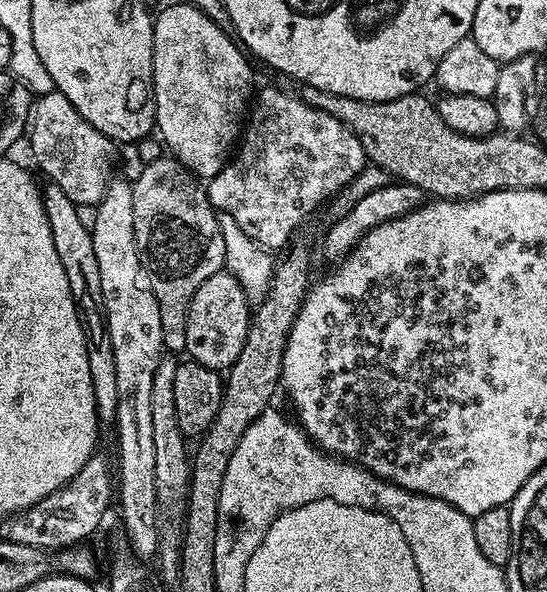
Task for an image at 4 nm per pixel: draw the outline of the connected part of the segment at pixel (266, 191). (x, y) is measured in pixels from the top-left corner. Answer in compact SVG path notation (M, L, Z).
M265 88L258 96L256 93L251 104L251 116L235 155L225 163L223 170L219 170L219 174L208 181L209 201L217 212L231 214L231 218L239 222L239 230L243 230L243 234L250 236L256 244L270 250L284 249L290 243L288 240L293 231L316 210L317 204L324 205L365 168L365 151L361 139L341 124L339 118L281 88Z

